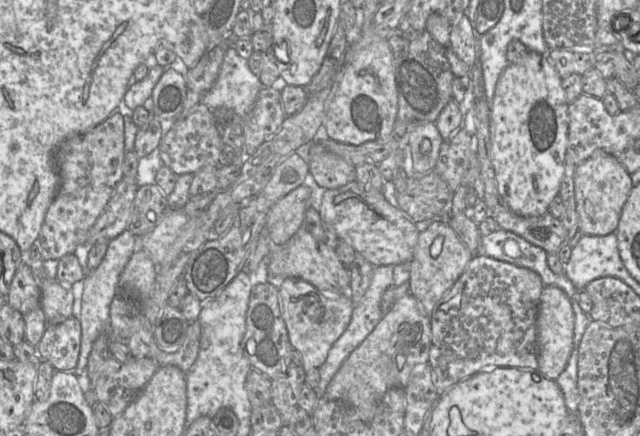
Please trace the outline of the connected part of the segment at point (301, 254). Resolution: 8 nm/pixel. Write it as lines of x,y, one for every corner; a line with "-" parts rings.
301,226
286,243
271,245
271,253
267,259
267,272
267,282
278,288
285,278
298,278
311,283
326,295
350,295
351,297
350,268
340,261
334,249
324,241
315,239
304,226

